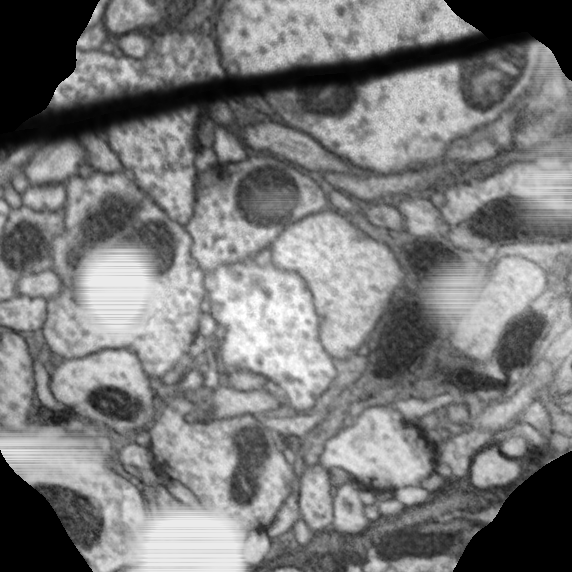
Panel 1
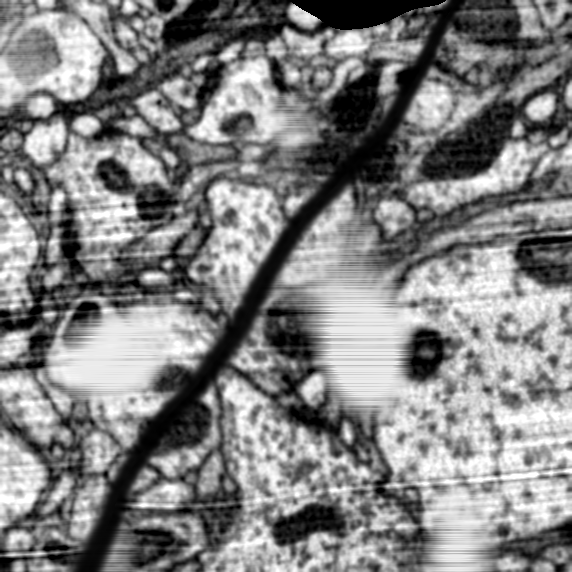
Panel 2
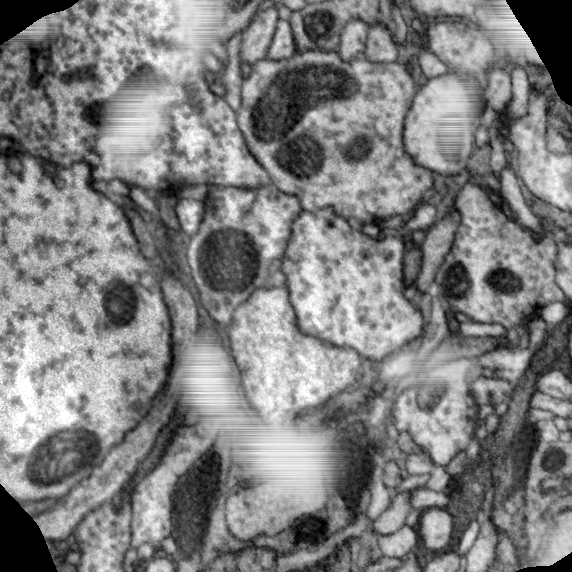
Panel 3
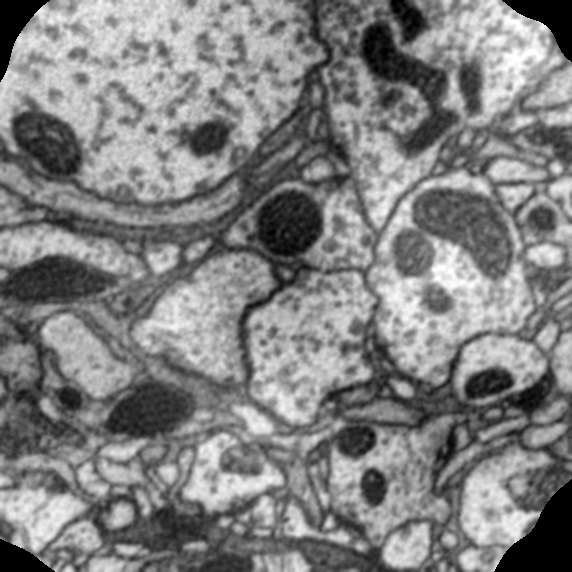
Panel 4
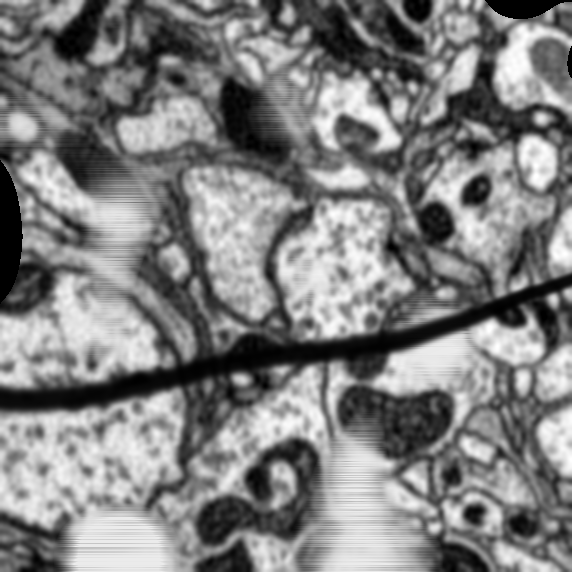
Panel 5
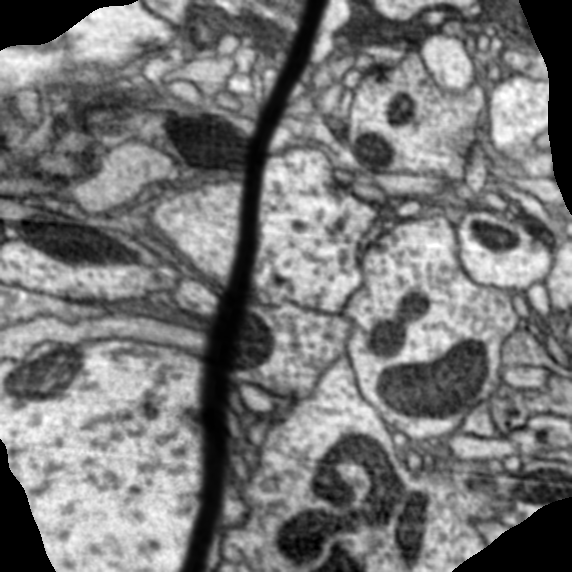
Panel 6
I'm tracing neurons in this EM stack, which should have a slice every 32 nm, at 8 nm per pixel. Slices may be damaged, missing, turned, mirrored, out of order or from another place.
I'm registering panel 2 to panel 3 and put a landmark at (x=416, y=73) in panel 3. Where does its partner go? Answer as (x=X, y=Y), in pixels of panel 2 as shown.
(x=80, y=406)

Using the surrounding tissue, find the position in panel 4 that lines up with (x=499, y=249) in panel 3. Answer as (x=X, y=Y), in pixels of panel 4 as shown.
(x=398, y=471)

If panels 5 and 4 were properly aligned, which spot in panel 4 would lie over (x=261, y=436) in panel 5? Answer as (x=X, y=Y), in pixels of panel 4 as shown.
(x=369, y=136)

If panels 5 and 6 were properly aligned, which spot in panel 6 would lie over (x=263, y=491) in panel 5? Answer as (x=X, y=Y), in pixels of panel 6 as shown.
(x=338, y=493)

